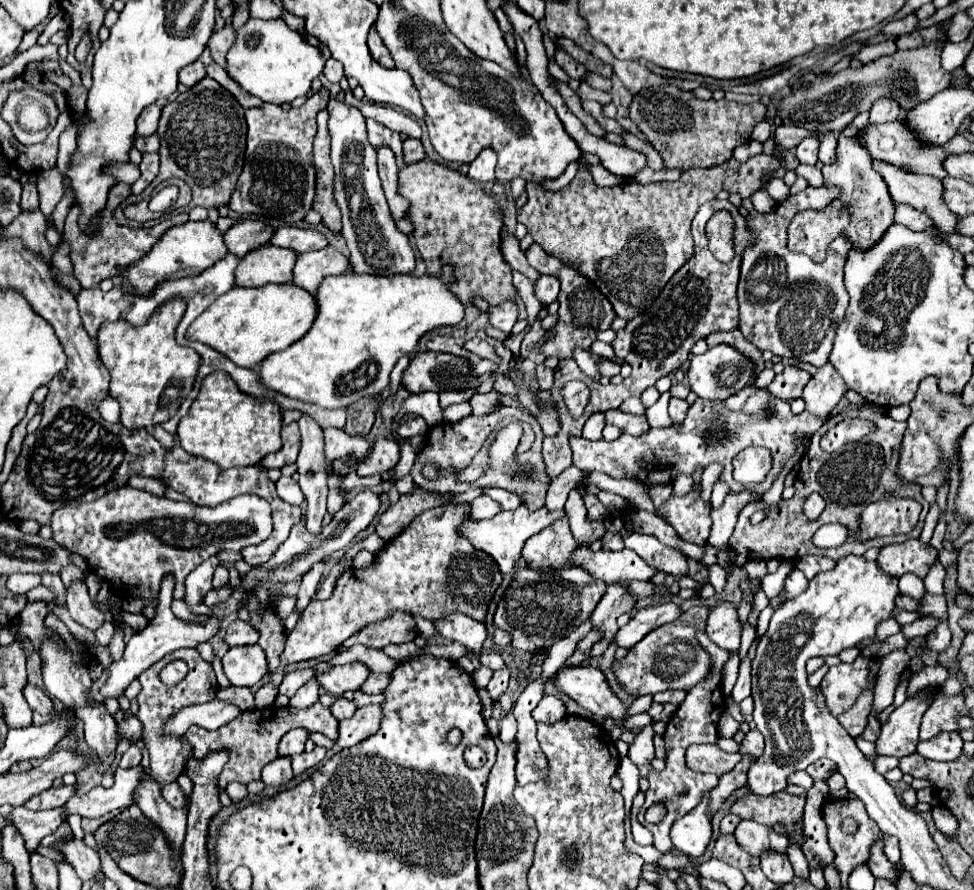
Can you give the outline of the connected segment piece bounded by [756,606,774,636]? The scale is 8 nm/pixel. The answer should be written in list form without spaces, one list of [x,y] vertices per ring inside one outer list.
[[[769,606],[763,609],[762,612],[760,613],[757,621],[757,625],[756,625],[757,633],[760,636],[763,636],[765,632],[767,631],[769,622],[773,613],[774,613],[774,610]]]

